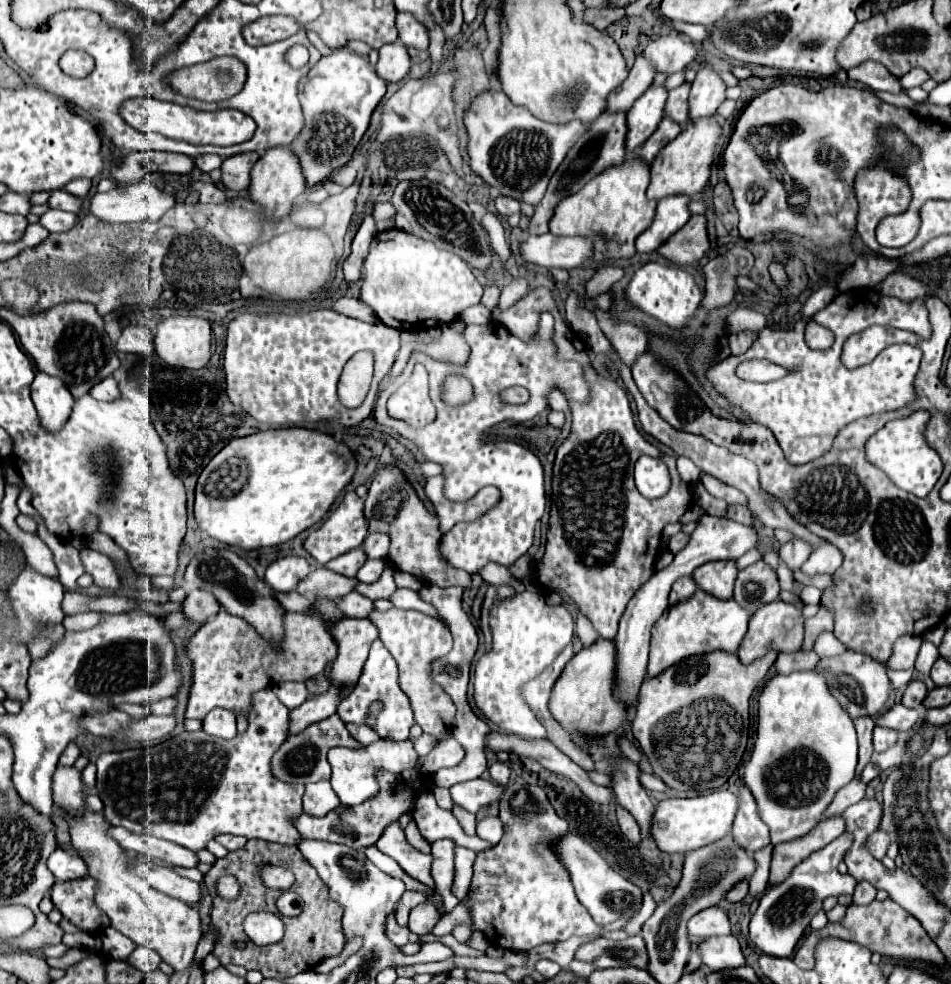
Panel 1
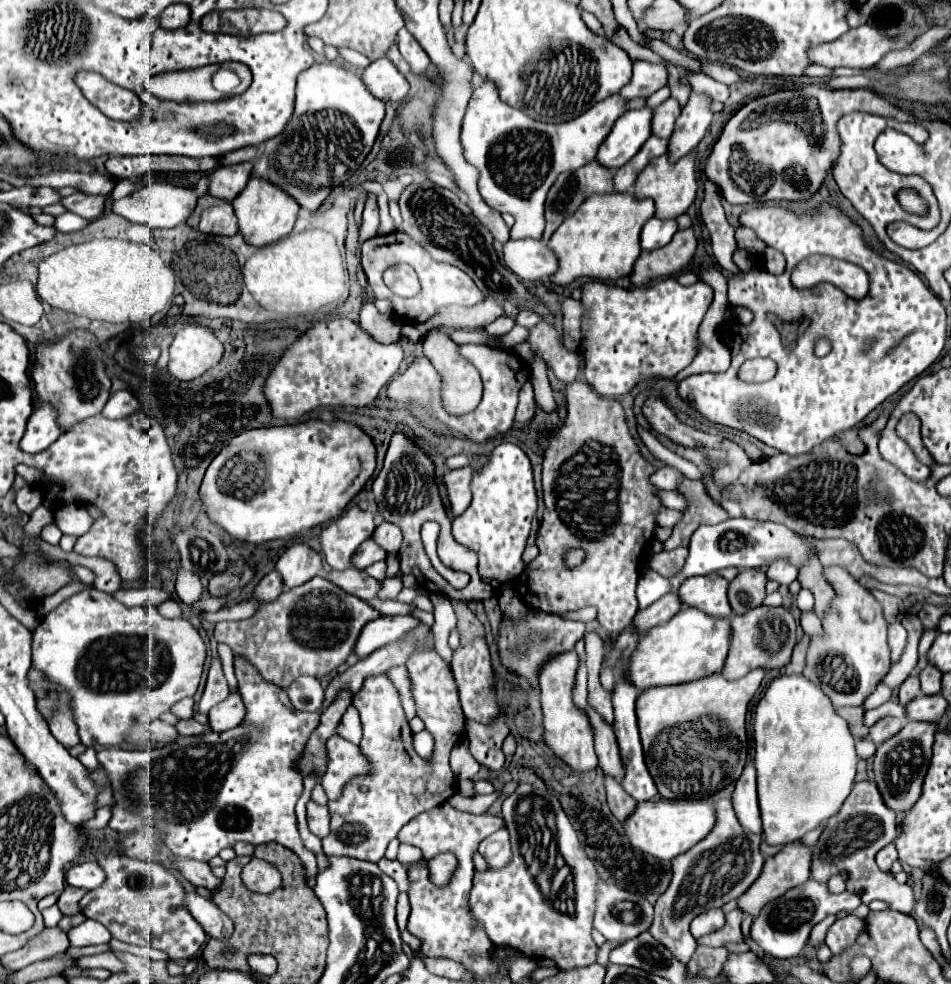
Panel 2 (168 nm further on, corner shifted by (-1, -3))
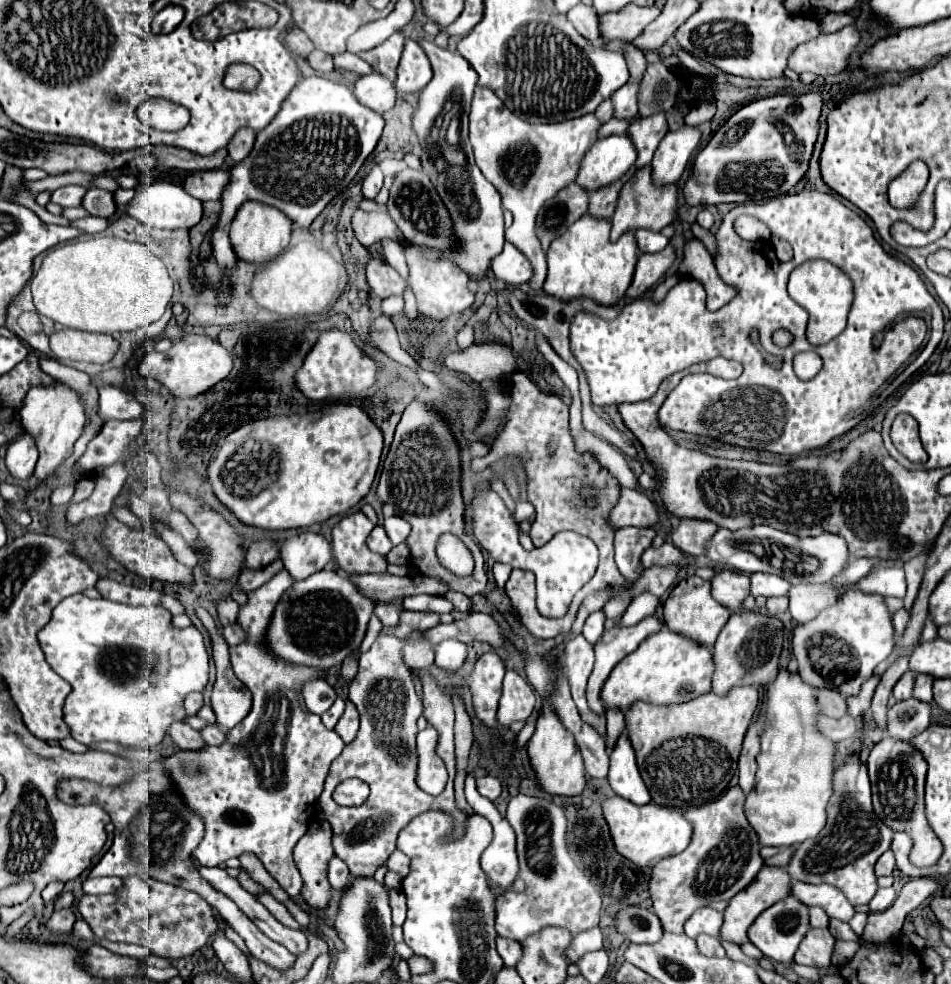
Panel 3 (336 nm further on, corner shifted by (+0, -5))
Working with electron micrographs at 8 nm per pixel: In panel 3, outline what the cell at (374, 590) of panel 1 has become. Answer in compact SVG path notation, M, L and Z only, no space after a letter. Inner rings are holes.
M449 591L445 595L445 599L449 599L453 603L453 609L455 613L467 613L471 609L471 599L465 597L463 593L455 593L455 591Z

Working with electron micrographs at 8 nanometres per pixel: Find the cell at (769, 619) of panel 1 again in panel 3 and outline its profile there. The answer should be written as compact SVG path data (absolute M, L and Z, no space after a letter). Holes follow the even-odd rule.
M733 613L727 621L727 627L719 633L713 645L715 659L715 675L713 675L713 691L725 695L731 687L741 683L751 683L755 687L767 685L775 681L779 673L779 661L783 651L783 641L787 637L787 629L783 621L765 613Z

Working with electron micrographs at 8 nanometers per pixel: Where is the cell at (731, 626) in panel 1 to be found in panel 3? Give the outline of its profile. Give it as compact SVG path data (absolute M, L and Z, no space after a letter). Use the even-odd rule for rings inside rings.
M663 627L659 633L649 635L623 663L615 665L611 679L603 685L603 703L607 709L627 709L633 701L647 703L683 703L697 695L711 691L711 679L715 673L713 651L693 639Z

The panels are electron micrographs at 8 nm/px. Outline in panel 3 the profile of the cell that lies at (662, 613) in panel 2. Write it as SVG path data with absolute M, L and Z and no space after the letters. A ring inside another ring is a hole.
M649 615L633 627L613 627L601 635L595 645L595 667L587 685L587 703L597 715L605 715L601 689L613 667L623 657L633 653L643 639L663 629L663 625L663 619L659 619L657 615Z

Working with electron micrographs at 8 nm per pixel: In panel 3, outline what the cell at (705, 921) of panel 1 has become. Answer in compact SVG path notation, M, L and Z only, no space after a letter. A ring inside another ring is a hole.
M703 907L695 911L695 915L691 915L691 919L685 923L685 933L691 939L695 939L701 933L717 937L721 925L723 925L723 913L715 911L713 907Z

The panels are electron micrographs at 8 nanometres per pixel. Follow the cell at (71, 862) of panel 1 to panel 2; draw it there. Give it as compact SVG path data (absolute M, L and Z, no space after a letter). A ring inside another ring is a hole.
M82 863L74 865L72 869L66 871L66 881L68 885L82 887L82 889L96 889L104 883L104 871L100 869L98 863Z

